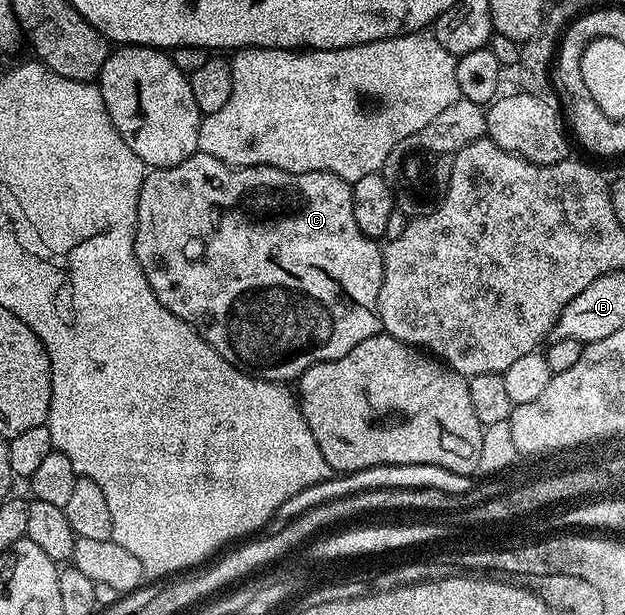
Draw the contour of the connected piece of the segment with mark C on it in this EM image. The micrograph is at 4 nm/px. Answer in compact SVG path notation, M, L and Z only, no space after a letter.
M199 151L192 157L187 157L185 161L169 169L152 169L145 176L142 183L142 191L138 195L136 258L146 275L146 279L150 283L150 287L154 291L154 295L158 295L158 299L166 308L174 315L178 315L178 319L182 319L187 325L193 325L204 336L206 343L210 343L210 347L214 347L214 351L221 353L230 364L236 366L237 369L243 369L245 373L251 373L254 377L260 377L264 381L295 382L300 374L305 373L310 367L314 367L323 361L342 359L342 355L354 351L354 347L358 347L358 343L362 343L362 339L370 339L381 332L382 329L380 324L380 288L384 278L384 255L381 246L373 238L366 236L358 227L357 220L354 219L354 199L352 198L351 184L333 173L291 173L290 171L282 171L278 167L270 167L269 165L227 165L218 159L214 159L214 155L206 155Z

